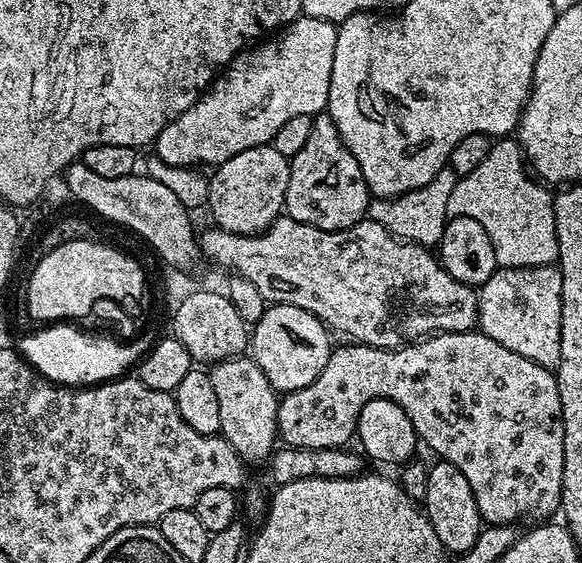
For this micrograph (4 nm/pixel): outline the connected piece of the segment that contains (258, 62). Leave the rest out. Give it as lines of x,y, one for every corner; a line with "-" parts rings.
299,16
277,36
267,37
236,55
229,66
210,83
205,94
176,120
172,120
152,143
153,153
164,164
217,168
240,152
257,146
269,146
276,132
292,116
311,116
323,113
328,106
332,80
332,56
336,56
338,26
328,20

